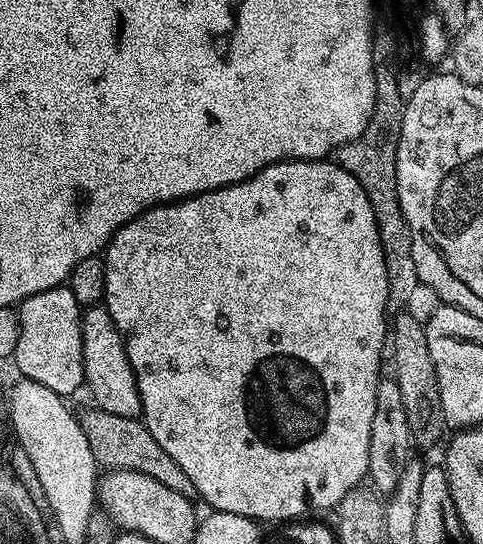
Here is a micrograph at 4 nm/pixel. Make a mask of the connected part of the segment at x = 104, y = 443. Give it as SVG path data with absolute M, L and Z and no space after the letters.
M99 409L91 410L82 415L82 422L86 441L90 441L90 453L94 453L101 468L108 471L146 473L154 477L154 481L162 481L166 489L174 489L174 493L182 493L190 500L197 498L190 477L186 477L186 473L182 473L180 466L175 463L174 457L170 457L170 453L166 453L166 449L162 449L162 445L158 445L154 437L150 437L150 429L146 429L143 421L131 415L115 415Z

